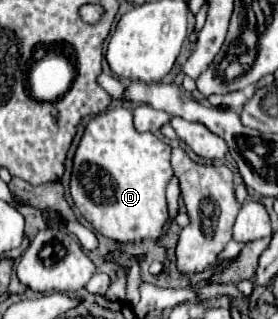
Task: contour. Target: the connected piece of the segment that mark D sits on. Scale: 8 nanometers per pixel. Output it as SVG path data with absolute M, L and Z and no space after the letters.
M113 105L107 111L91 117L85 125L83 137L73 155L73 171L69 183L71 199L75 201L81 215L105 237L111 237L119 243L129 243L129 241L135 243L135 241L143 241L145 237L157 239L167 221L165 189L173 177L169 157L171 157L171 147L167 143L163 143L153 133L135 131L133 115L129 107Z

